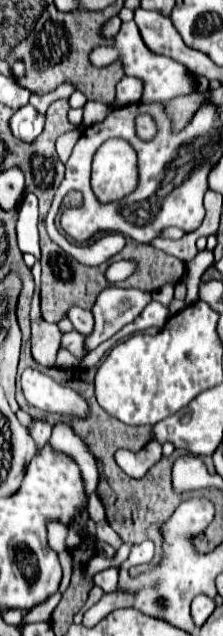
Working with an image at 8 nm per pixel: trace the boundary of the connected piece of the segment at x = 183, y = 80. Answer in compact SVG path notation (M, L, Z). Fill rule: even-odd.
M123 22L121 24L121 30L115 38L115 44L113 46L97 46L94 50L91 50L89 59L90 62L96 67L104 67L105 62L115 62L117 58L123 60L123 68L125 68L125 74L127 76L135 76L135 78L141 78L145 82L145 90L143 90L142 102L155 103L171 100L175 96L181 96L181 94L189 94L193 92L193 86L189 82L189 76L187 76L187 68L167 56L159 56L159 54L151 54L145 46L143 46L143 40L139 38L139 30L135 26L135 22Z

